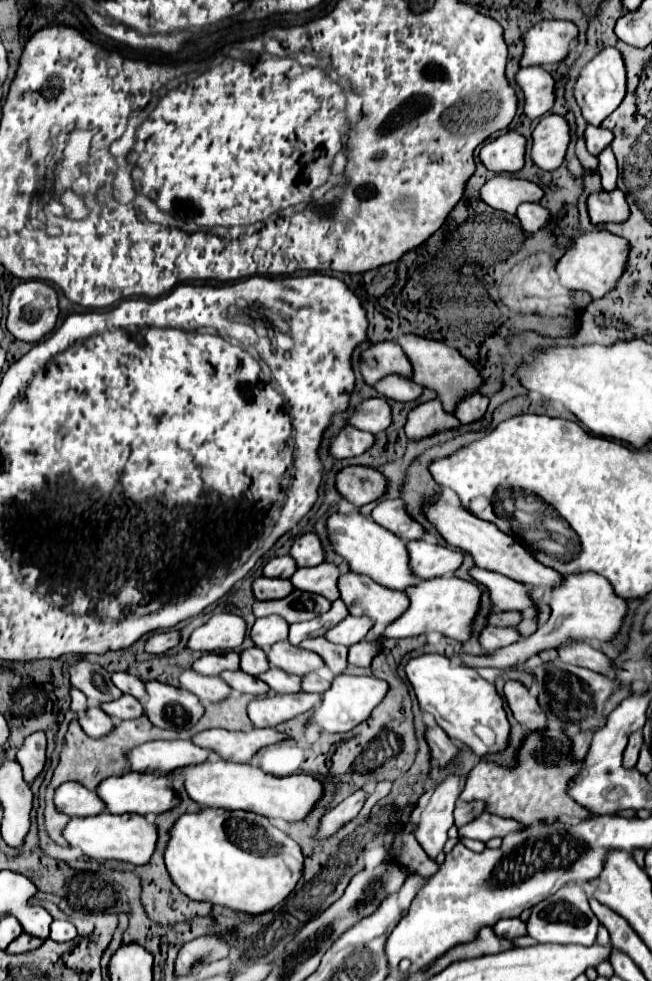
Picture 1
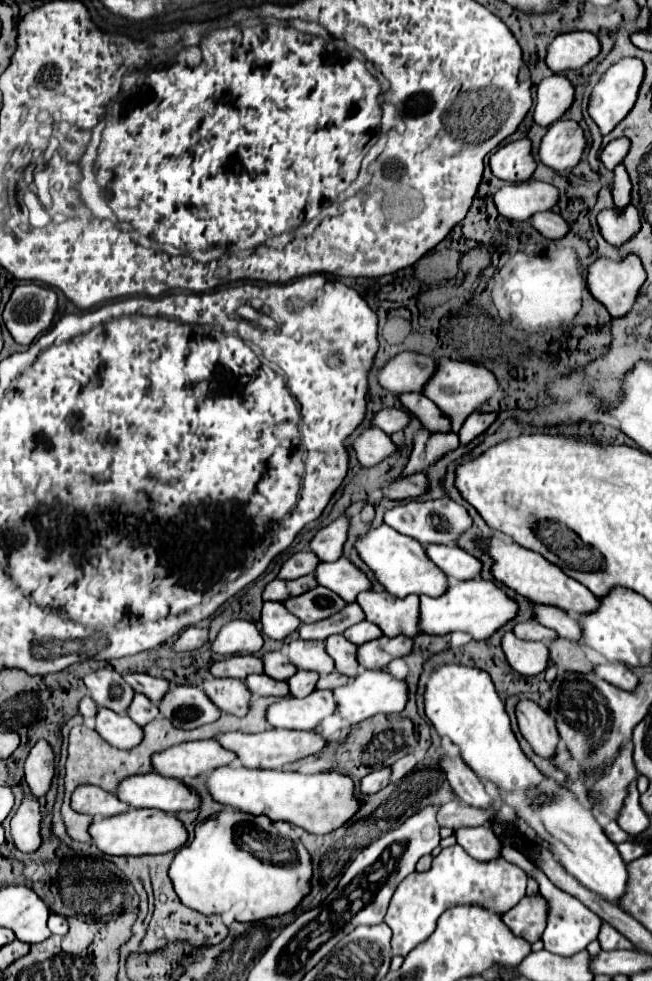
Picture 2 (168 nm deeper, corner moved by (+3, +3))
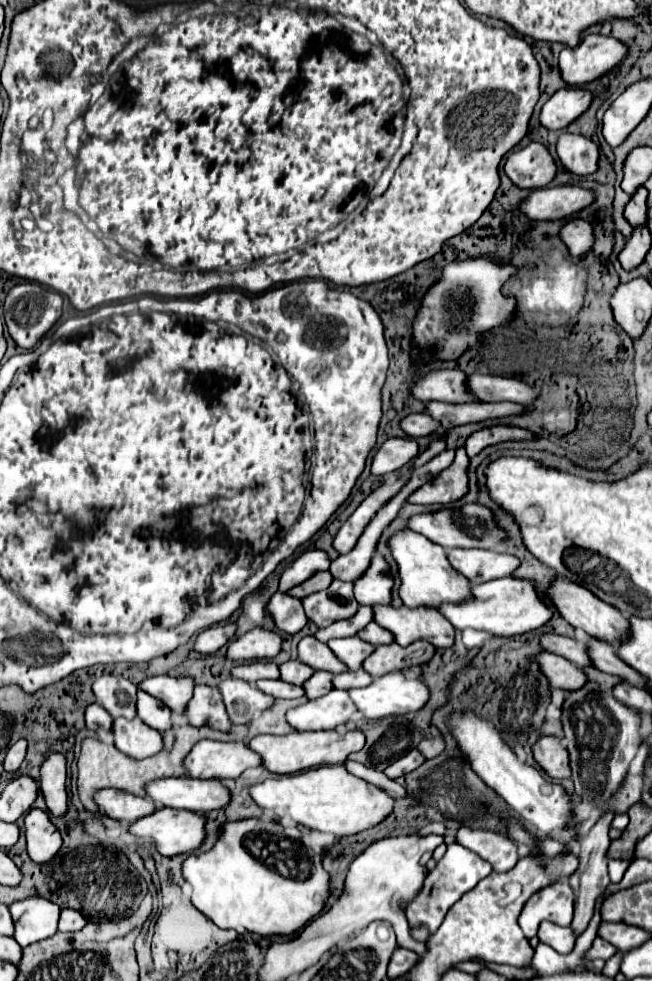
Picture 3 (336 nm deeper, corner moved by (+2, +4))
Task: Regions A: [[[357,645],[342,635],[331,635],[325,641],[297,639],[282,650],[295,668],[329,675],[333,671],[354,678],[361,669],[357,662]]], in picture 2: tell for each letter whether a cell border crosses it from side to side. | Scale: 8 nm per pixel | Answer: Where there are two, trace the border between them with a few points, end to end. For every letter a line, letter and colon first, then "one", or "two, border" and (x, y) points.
A: two, border (324, 641), (326, 653), (332, 660), (334, 670)

